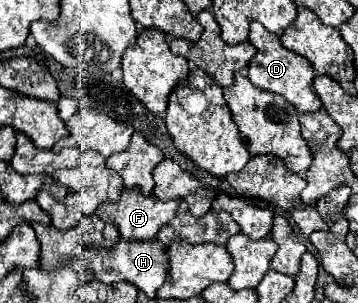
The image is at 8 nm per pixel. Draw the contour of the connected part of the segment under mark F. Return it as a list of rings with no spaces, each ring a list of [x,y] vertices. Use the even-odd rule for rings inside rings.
[[[123,190],[118,201],[106,201],[96,209],[104,221],[118,225],[120,237],[124,239],[154,239],[162,225],[166,225],[180,205],[180,201],[160,201],[156,197],[144,197],[140,193]]]

